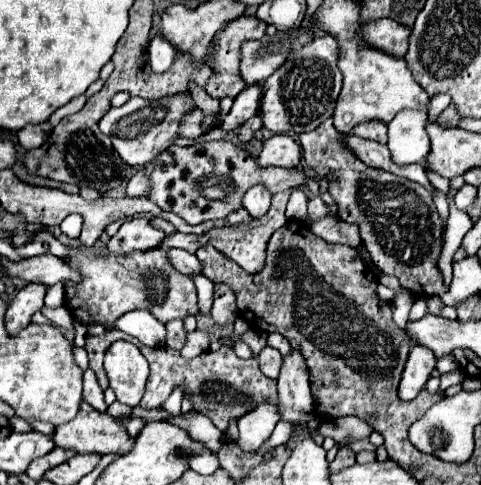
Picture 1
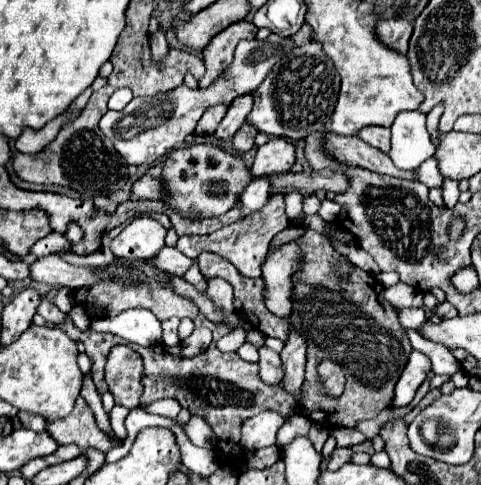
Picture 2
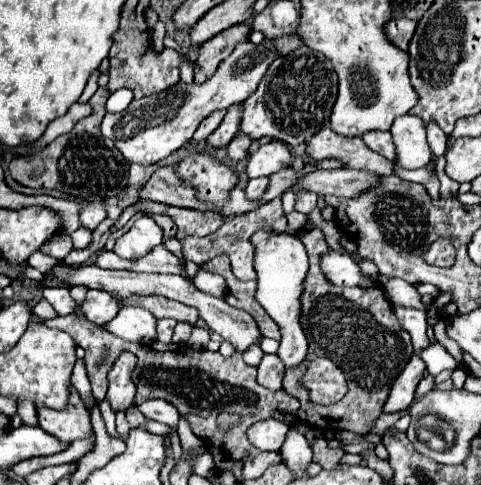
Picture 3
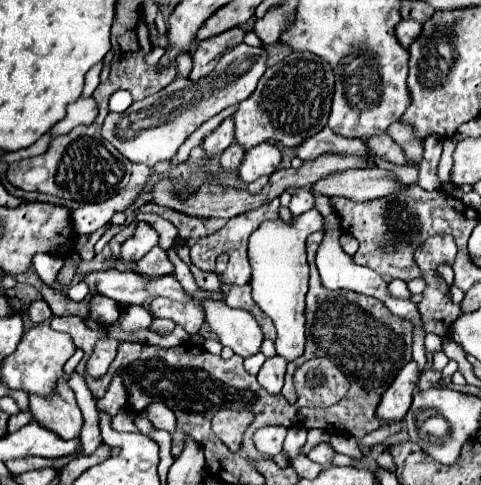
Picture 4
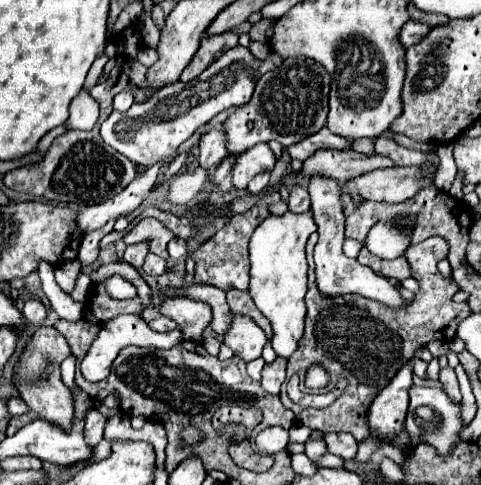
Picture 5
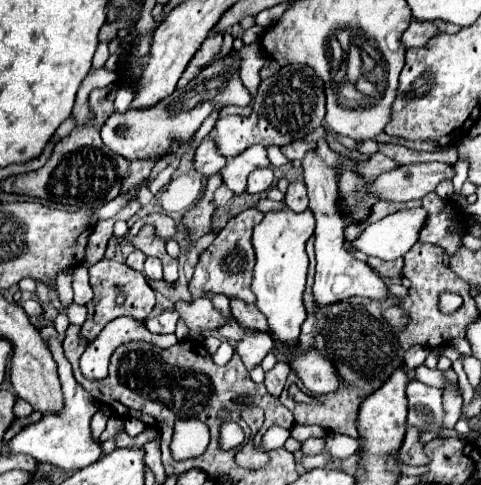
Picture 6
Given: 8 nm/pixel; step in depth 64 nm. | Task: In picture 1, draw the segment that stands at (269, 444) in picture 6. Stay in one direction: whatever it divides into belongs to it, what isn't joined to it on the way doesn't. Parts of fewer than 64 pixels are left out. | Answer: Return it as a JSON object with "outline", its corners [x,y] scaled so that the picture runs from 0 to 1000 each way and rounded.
{"outline":[[[553,825],[536,829],[532,841],[511,849],[495,866],[495,882],[499,882],[495,920],[511,932],[536,928],[545,920],[545,911],[553,903],[561,903],[578,866],[582,866],[582,858],[574,858],[574,841],[565,833],[557,833]]]}

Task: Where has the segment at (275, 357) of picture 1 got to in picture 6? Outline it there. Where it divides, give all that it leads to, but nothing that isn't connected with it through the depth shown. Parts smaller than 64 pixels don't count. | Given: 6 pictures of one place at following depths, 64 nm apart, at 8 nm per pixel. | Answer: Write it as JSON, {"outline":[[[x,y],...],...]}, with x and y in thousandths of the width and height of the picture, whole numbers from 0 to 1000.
{"outline":[[[574,746],[574,755],[565,763],[553,767],[553,779],[549,779],[549,796],[553,804],[565,812],[565,816],[582,816],[590,792],[595,792],[595,779],[599,779],[599,767],[603,767],[603,755],[599,746]]]}

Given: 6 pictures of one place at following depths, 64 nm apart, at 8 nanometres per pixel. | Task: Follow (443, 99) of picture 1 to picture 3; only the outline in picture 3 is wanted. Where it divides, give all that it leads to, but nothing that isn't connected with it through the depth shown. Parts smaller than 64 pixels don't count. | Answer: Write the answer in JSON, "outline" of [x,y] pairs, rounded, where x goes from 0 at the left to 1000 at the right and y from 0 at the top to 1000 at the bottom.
{"outline":[[[894,252],[886,260],[886,272],[890,272],[890,297],[894,297],[902,322],[919,322],[923,309],[927,309],[927,285],[931,280],[923,272],[915,272],[915,264],[911,264],[906,252]]]}

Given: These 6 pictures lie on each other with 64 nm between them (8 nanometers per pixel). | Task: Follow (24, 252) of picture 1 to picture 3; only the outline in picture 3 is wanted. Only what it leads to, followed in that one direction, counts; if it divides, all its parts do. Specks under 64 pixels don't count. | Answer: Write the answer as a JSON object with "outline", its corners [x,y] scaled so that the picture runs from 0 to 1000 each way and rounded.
{"outline":[[[123,480],[94,499],[85,507],[83,518],[112,532],[131,536],[150,511],[152,505],[146,487]]]}

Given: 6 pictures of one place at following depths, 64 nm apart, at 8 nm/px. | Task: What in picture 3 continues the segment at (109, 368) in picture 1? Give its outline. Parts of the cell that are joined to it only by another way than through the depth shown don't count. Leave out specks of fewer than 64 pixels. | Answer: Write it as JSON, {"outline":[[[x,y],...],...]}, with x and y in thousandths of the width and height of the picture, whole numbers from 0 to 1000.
{"outline":[[[249,726],[245,742],[225,767],[225,812],[220,821],[229,825],[233,845],[266,845],[279,837],[283,821],[283,792],[274,784],[274,771],[283,763],[287,738],[274,726]]]}

